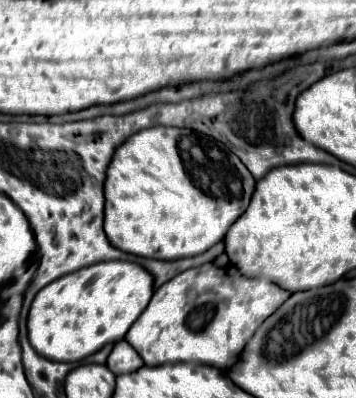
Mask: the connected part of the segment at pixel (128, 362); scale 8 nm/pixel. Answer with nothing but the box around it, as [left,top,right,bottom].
[107,341,143,375]

